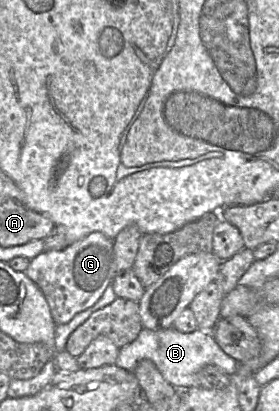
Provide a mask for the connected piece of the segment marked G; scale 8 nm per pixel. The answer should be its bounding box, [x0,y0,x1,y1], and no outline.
[25,232,116,325]

